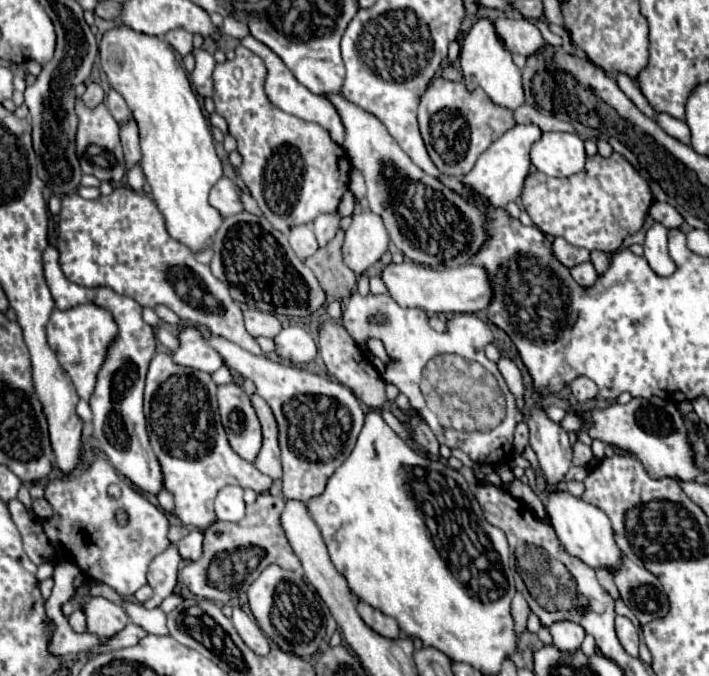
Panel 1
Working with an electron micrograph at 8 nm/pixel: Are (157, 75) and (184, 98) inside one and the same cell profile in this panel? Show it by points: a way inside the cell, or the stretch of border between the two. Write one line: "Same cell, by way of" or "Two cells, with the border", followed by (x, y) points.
Same cell, by way of (168, 92)

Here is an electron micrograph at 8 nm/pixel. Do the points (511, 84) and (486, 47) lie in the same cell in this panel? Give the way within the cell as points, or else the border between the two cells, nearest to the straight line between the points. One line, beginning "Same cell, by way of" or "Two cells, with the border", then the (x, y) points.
Same cell, by way of (492, 66)

